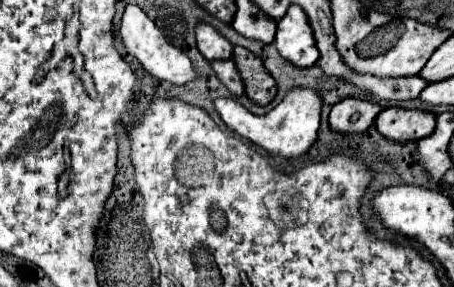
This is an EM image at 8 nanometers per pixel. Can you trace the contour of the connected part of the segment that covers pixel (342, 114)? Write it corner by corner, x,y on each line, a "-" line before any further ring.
346,99
334,105
330,111
330,131
336,133
364,133
382,111
380,105
360,101
360,99

